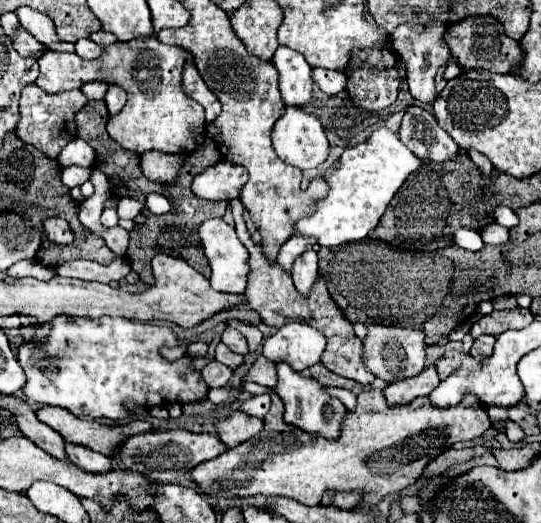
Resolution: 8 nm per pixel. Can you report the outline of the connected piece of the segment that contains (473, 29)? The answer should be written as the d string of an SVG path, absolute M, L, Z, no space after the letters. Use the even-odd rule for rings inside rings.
M471 17L451 25L445 33L445 43L449 45L453 61L465 71L487 69L493 73L511 73L523 57L519 43L503 33L503 25L495 17Z

